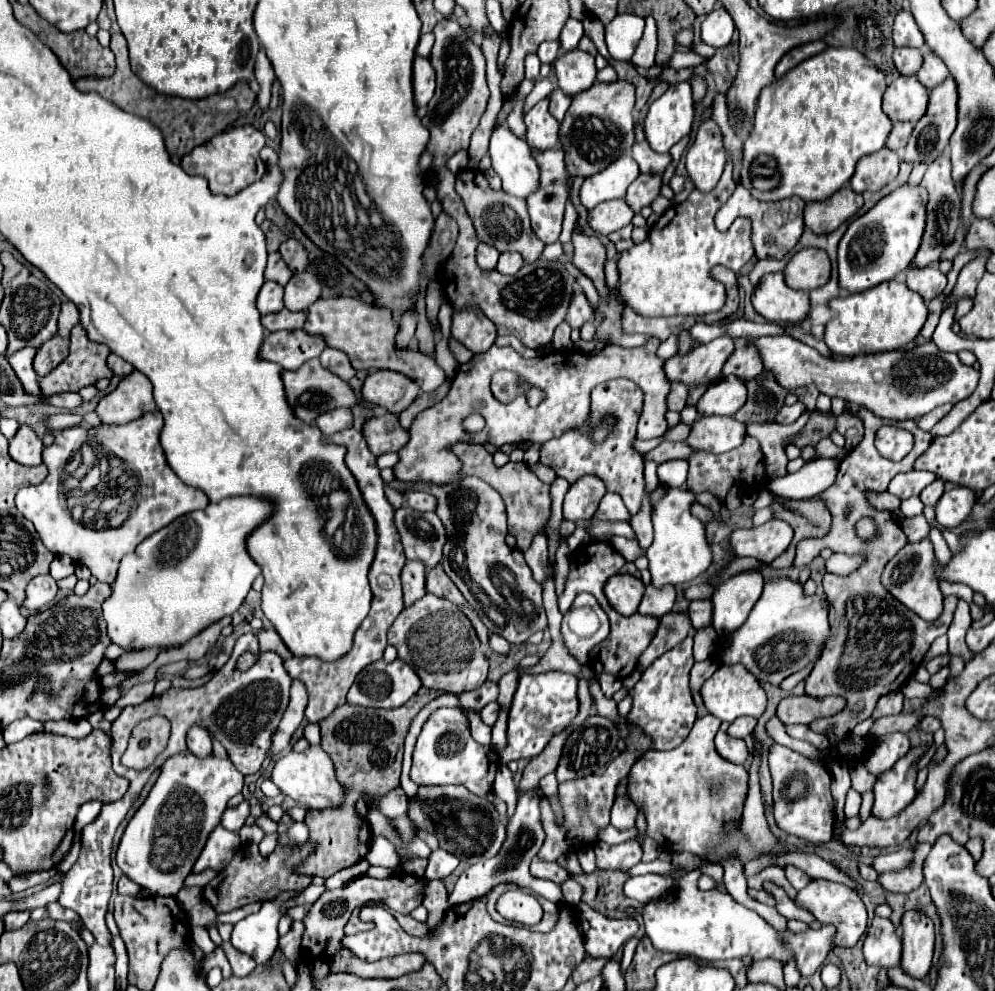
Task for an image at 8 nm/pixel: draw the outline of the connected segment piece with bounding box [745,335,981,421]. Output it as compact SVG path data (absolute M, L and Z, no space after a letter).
M789 335L759 337L745 341L759 351L765 371L775 375L775 381L785 389L815 385L829 397L841 397L849 403L863 405L885 419L919 419L943 403L959 403L967 399L977 383L979 371L959 361L957 353L943 353L933 341L917 345L909 351L887 351L875 355L859 355L851 359L825 359L815 349Z

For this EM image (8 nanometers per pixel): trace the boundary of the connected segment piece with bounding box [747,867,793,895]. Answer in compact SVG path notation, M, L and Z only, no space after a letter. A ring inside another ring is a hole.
M767 867L767 869L763 869L759 875L749 877L747 881L749 881L749 887L753 887L753 889L759 889L759 883L763 883L763 881L773 881L775 885L781 885L789 895L793 893L793 887L791 887L789 881L785 879L783 867Z

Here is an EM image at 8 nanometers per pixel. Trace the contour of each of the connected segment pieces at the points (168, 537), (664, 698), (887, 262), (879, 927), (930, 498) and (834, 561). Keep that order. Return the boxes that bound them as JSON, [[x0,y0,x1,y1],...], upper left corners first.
[[103,497,271,651],[627,635,697,751],[837,185,925,293],[863,917,901,967],[919,479,945,505],[825,555,865,575]]

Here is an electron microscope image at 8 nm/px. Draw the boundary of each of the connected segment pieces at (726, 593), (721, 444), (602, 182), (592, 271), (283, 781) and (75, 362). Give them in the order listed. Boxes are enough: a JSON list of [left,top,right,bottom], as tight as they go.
[[713,571,763,635],[687,417,747,453],[579,155,639,209],[573,229,607,297],[271,747,347,809],[39,325,113,395]]

